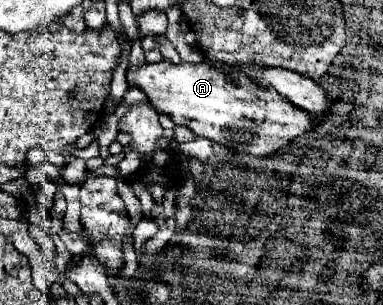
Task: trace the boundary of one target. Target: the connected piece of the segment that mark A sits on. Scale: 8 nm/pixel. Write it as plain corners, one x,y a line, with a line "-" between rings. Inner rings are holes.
160,62
130,66
128,82
130,86
138,86
160,114
172,116
176,124
188,126
196,136
224,146
236,146
240,154
270,156
312,126
308,112
292,106
272,88
260,88
242,74
232,82
220,68
208,64

